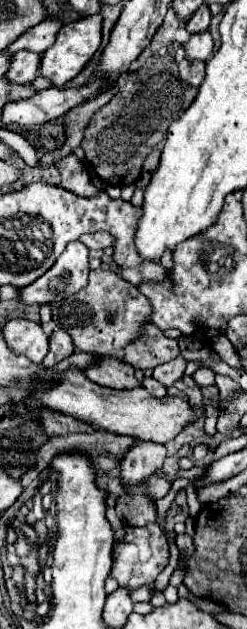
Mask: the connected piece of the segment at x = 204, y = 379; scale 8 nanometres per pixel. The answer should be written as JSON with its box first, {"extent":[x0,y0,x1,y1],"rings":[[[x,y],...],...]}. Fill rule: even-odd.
{"extent":[193,368,215,387],"rings":[[[199,368],[197,373],[193,374],[193,379],[195,379],[201,387],[213,385],[213,383],[215,383],[215,373],[208,368]]]}

